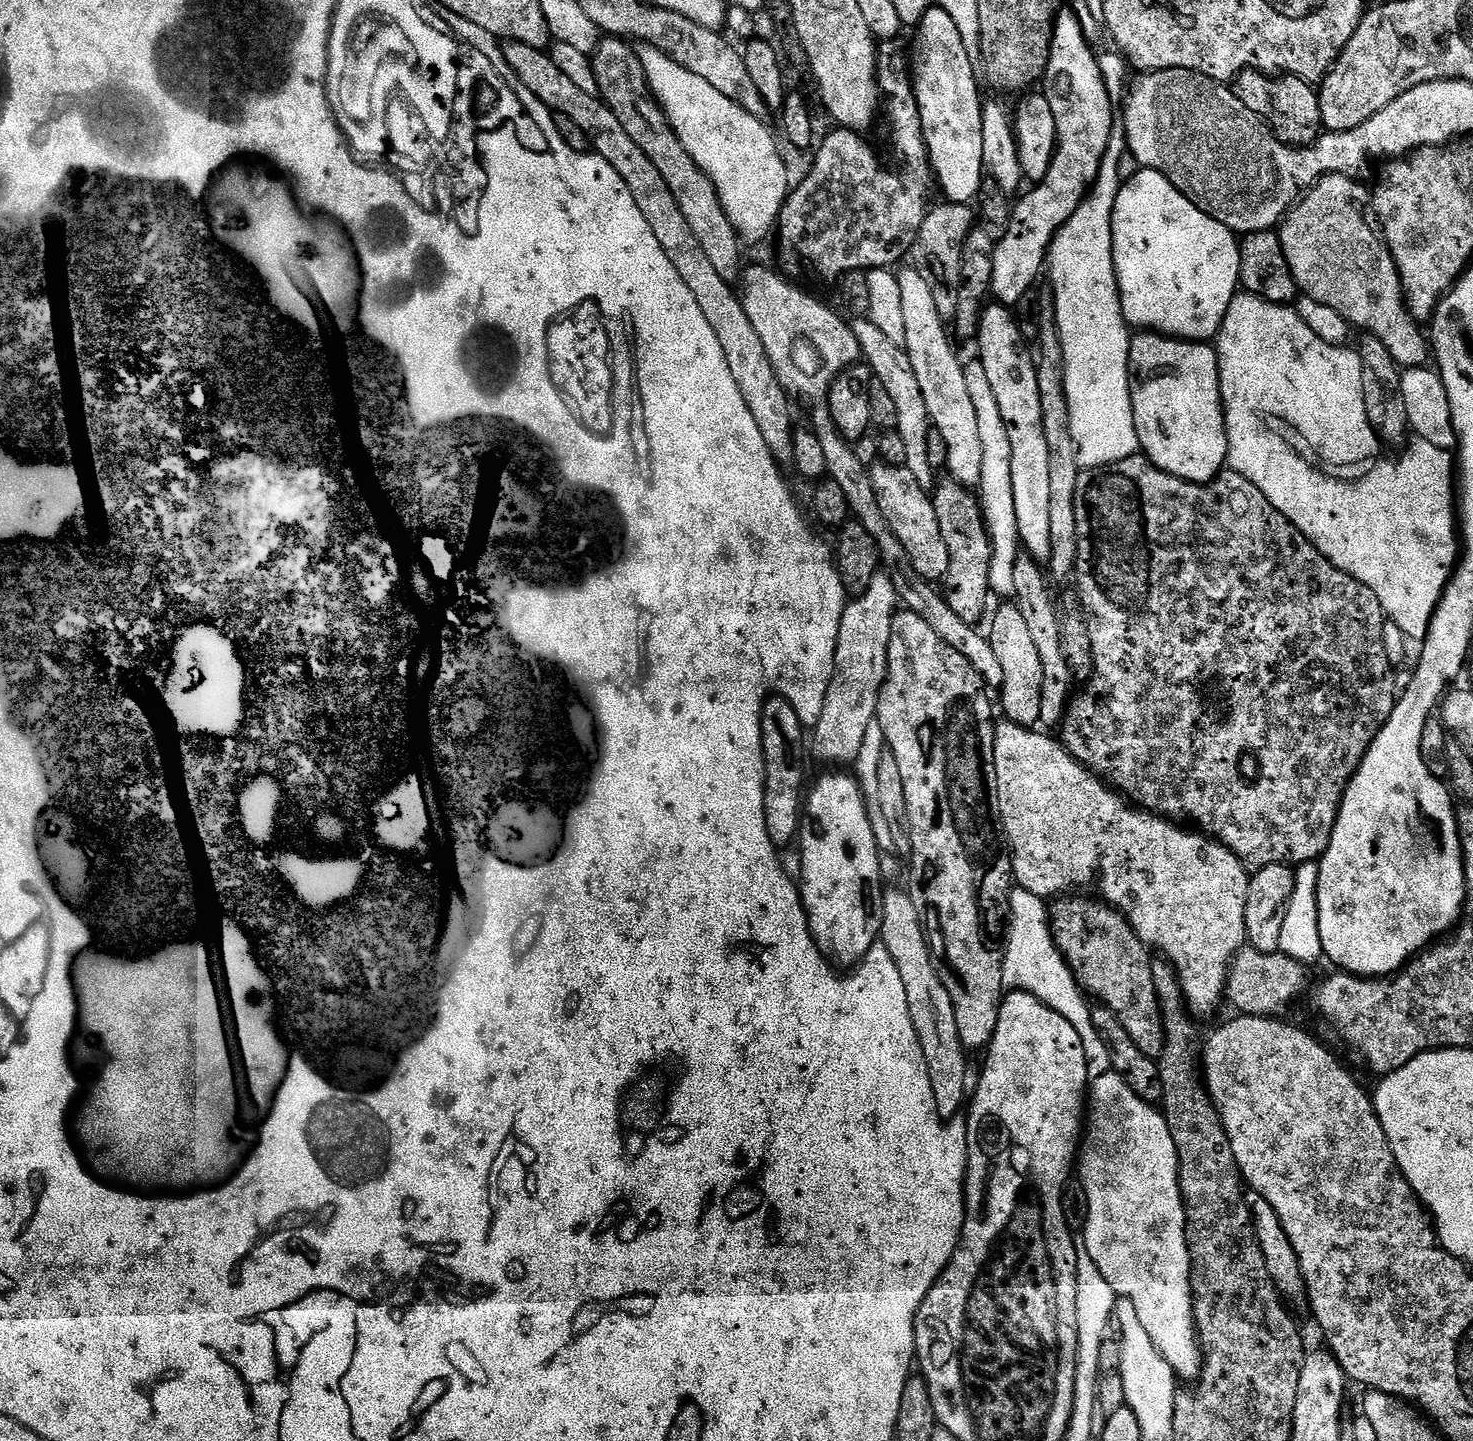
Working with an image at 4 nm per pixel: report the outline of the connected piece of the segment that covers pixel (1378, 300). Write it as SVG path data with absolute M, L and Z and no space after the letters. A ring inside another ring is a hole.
M1323 176L1316 185L1304 193L1300 203L1284 217L1279 225L1278 231L1282 242L1282 250L1286 250L1286 262L1290 262L1290 274L1294 274L1294 282L1303 295L1314 298L1314 302L1323 302L1326 306L1331 306L1334 310L1338 310L1338 314L1342 314L1342 318L1346 318L1346 322L1353 329L1364 328L1360 330L1363 330L1367 335L1382 338L1382 342L1386 345L1386 350L1390 350L1394 362L1400 365L1401 369L1418 368L1429 363L1430 340L1425 333L1424 336L1420 333L1421 325L1408 312L1408 302L1404 298L1404 287L1400 281L1398 266L1390 254L1388 245L1384 243L1381 233L1373 225L1373 229L1368 225L1369 213L1366 209L1370 204L1370 192L1369 189L1364 189L1362 185L1363 183L1360 180L1351 180L1349 176Z

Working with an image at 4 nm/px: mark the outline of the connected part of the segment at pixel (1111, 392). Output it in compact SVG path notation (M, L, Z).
M1116 130L1110 138L1110 146L1104 155L1098 178L1092 183L1092 191L1085 196L1078 210L1074 210L1072 217L1057 230L1048 250L1046 276L1052 279L1050 291L1052 301L1056 304L1056 329L1060 335L1060 353L1064 359L1064 401L1068 404L1070 434L1076 443L1076 457L1081 469L1101 468L1137 455L1140 446L1128 381L1128 355L1132 345L1130 326L1122 314L1112 249L1112 215L1122 183L1120 159L1123 156L1126 156L1124 133Z

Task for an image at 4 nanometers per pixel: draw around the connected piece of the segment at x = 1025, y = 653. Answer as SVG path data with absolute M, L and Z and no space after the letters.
M1012 602L1001 604L1004 605L996 613L991 613L992 629L987 629L986 632L990 646L994 646L994 654L1002 665L1002 686L998 690L998 696L1004 707L1003 715L1014 723L1031 729L1040 724L1042 714L1042 658L1038 658L1030 629L1022 619L1022 610L1018 610Z

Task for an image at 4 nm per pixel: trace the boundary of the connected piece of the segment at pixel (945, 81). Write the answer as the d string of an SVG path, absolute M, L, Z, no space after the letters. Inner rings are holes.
M932 7L926 10L922 22L915 29L916 45L910 48L910 71L912 89L918 102L918 110L922 118L924 141L928 147L928 162L932 166L935 183L944 191L943 199L950 204L971 205L977 199L982 183L982 165L980 162L980 143L982 142L982 99L980 88L976 85L978 68L966 54L966 46L962 46L962 34L958 34L958 25L954 18L946 14L946 10Z

